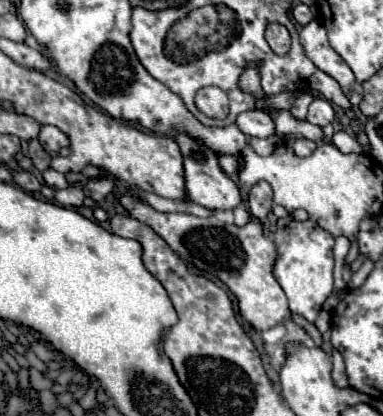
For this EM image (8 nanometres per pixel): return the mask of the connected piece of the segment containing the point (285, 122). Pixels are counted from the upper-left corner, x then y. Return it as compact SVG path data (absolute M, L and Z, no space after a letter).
M282 111L274 117L274 123L276 123L276 135L280 139L286 139L286 141L292 141L292 139L310 139L310 141L316 141L320 143L324 139L324 133L320 127L308 123L308 121L296 121L290 111Z

